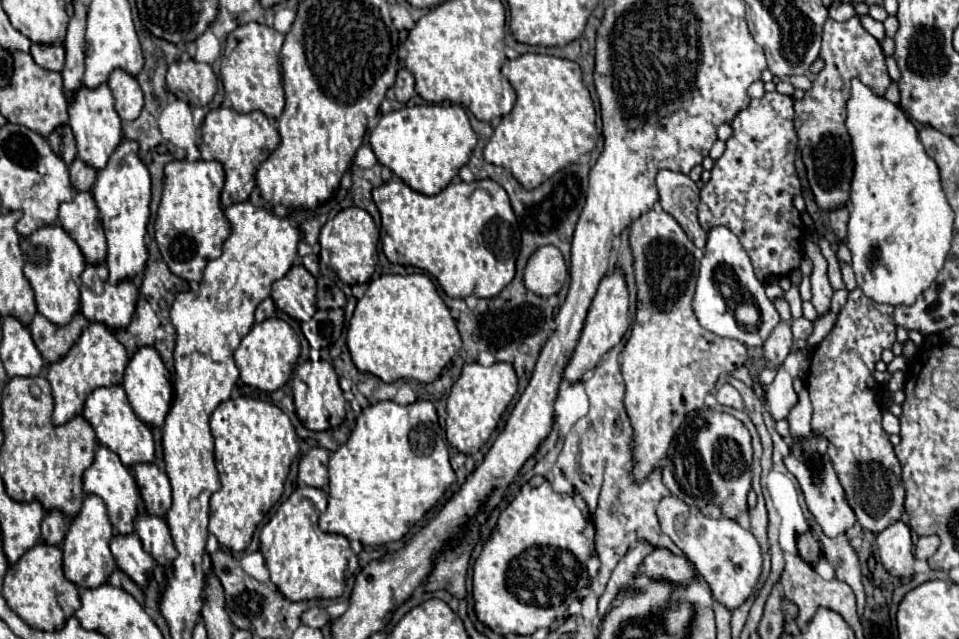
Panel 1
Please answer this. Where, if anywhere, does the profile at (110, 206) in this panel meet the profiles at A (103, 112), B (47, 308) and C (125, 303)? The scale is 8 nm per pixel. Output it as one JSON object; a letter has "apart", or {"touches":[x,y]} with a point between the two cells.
{"A":{"touches":[110,156]},"B":"apart","C":{"touches":[119,281]}}

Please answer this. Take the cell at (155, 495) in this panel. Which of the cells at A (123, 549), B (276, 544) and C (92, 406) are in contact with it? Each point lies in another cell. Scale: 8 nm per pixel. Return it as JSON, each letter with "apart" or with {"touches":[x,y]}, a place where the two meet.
{"A":"apart","B":"apart","C":{"touches":[141,463]}}

